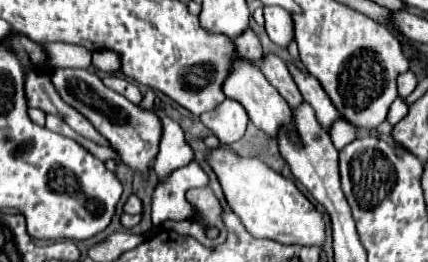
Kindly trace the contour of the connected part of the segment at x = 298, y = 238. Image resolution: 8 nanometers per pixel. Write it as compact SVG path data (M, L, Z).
M217 147L207 151L205 161L215 171L231 211L241 219L243 227L257 239L273 239L285 245L323 245L325 223L321 213L307 201L291 179L285 179L263 161L241 157L229 149Z

